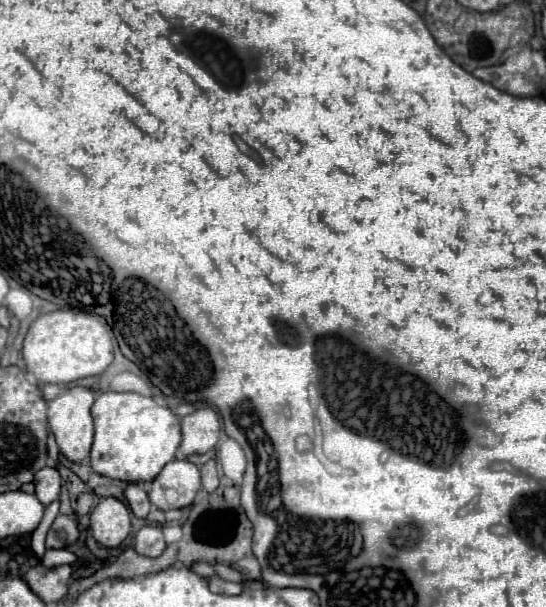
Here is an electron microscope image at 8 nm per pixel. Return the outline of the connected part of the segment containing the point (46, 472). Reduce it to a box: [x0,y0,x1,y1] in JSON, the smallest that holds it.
[35,468,61,506]

